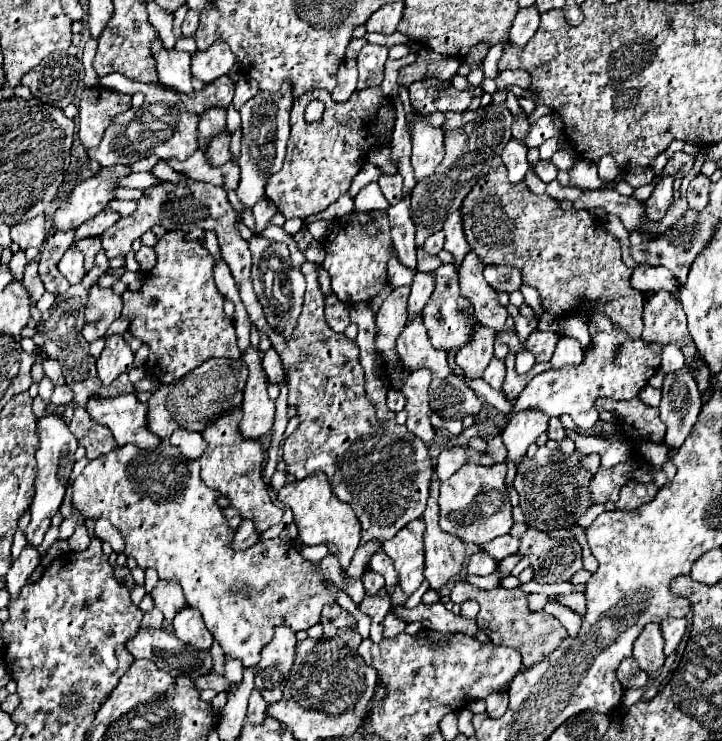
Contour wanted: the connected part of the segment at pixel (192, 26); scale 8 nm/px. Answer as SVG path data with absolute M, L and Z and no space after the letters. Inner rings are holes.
M189 10L185 20L183 20L183 26L181 26L183 36L193 36L197 32L197 26L199 26L199 12L197 10Z

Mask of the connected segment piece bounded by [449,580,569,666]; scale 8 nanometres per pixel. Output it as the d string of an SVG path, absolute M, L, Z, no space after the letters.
M457 580L449 592L453 604L463 604L465 600L475 600L479 604L477 626L483 630L493 644L511 646L523 654L523 666L533 666L541 662L545 656L557 650L559 642L569 636L559 620L545 612L531 612L527 606L527 596L521 594L519 588L507 590L503 586L495 586L493 590L479 590L465 580Z

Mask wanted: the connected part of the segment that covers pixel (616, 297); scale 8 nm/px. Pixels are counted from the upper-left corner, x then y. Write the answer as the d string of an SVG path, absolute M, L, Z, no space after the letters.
M497 156L493 158L489 174L483 176L473 186L473 190L465 196L461 204L461 216L463 216L465 238L471 244L473 252L477 252L477 256L483 260L483 264L493 262L493 264L517 266L523 274L523 284L539 290L545 312L555 314L555 316L565 316L565 314L571 314L573 310L579 310L585 314L605 312L631 338L641 336L643 294L635 292L629 286L629 276L633 270L627 268L621 260L619 240L611 236L601 222L595 222L587 210L577 210L577 208L561 210L557 200L553 200L547 194L541 194L541 196L533 194L525 182L511 184L507 180L507 168L501 156Z

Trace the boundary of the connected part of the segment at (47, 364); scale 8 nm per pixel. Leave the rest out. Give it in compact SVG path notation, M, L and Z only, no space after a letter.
M43 360L43 370L45 370L45 376L53 382L53 386L65 384L63 372L61 372L61 368L59 368L59 364L55 360Z

